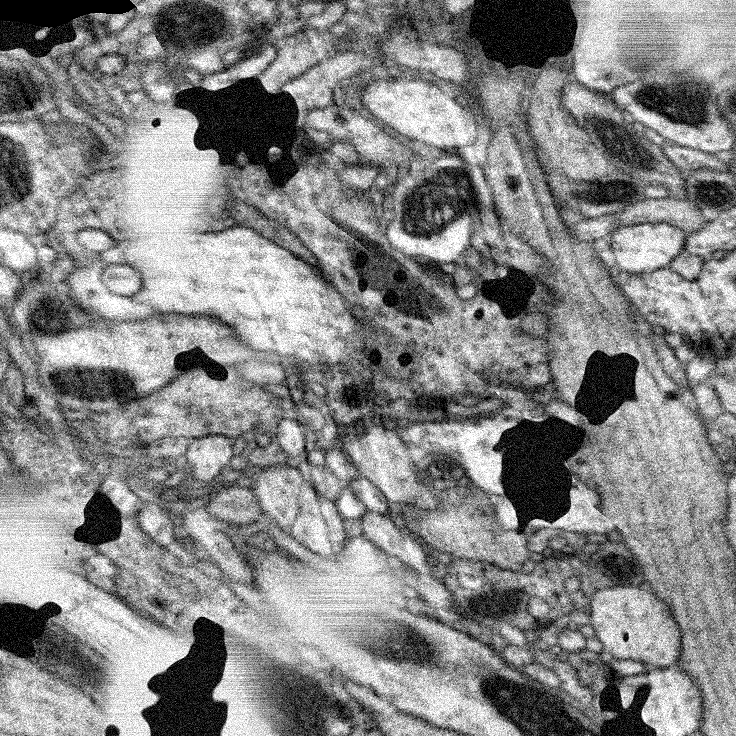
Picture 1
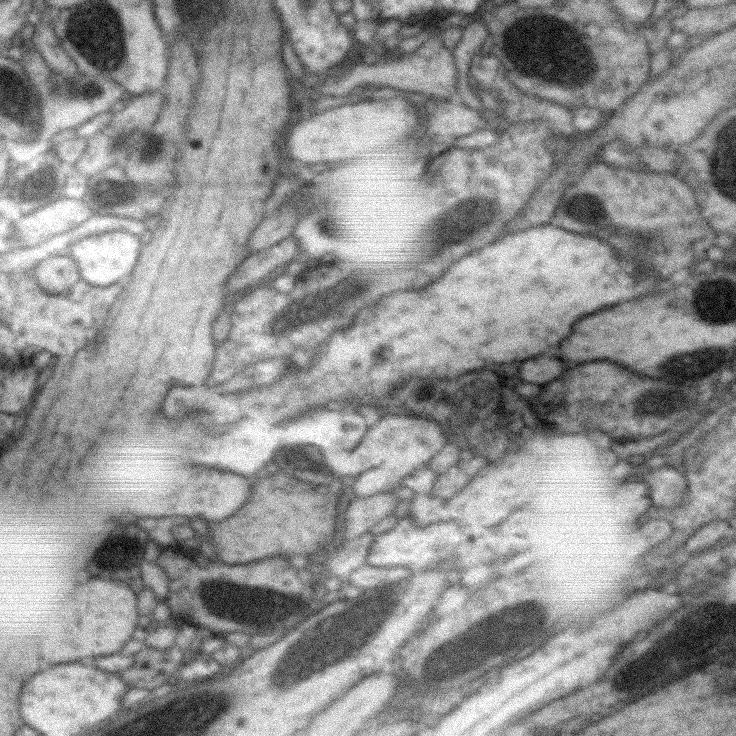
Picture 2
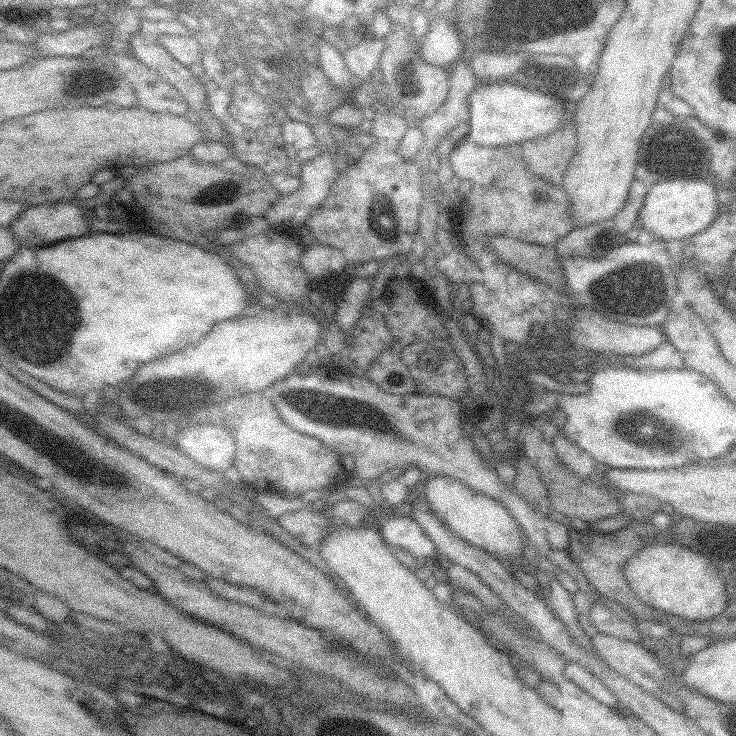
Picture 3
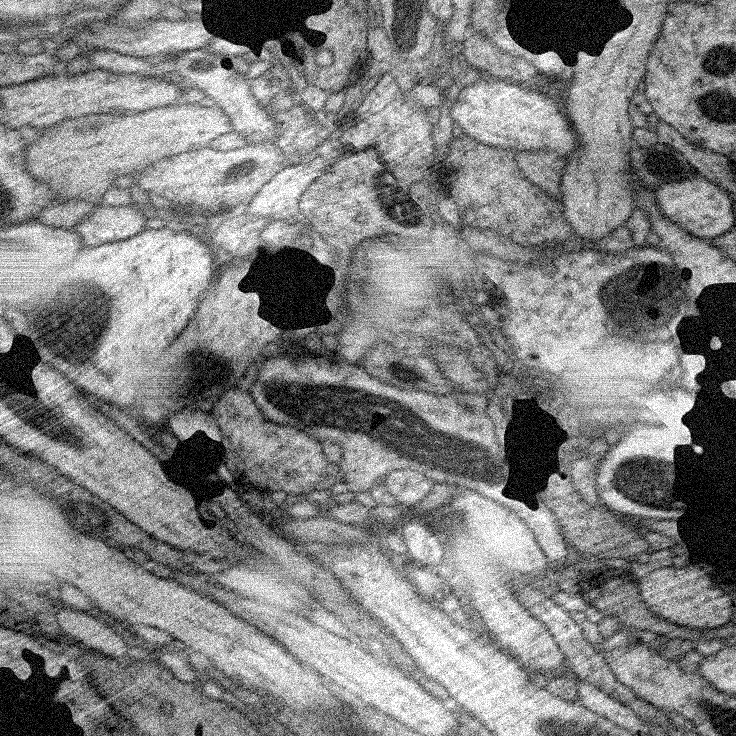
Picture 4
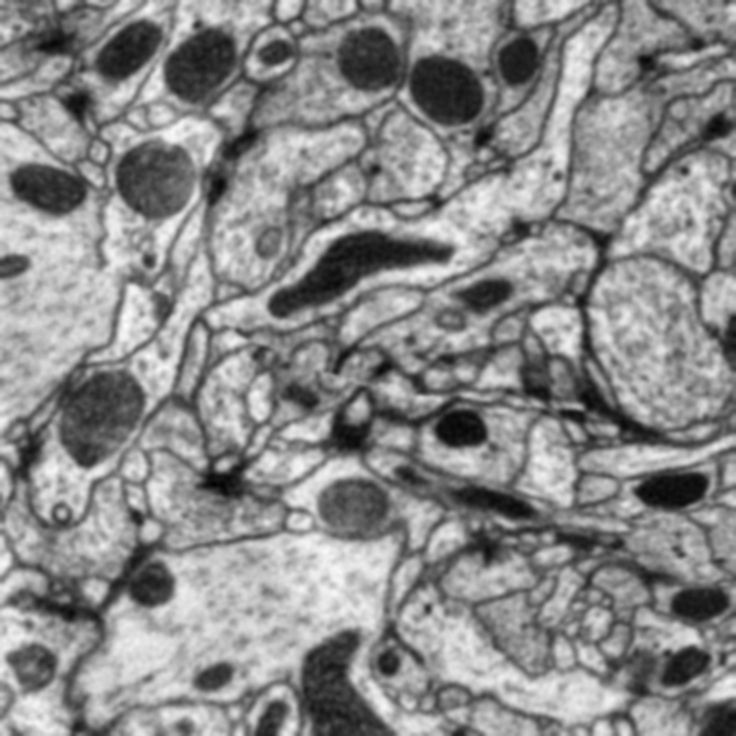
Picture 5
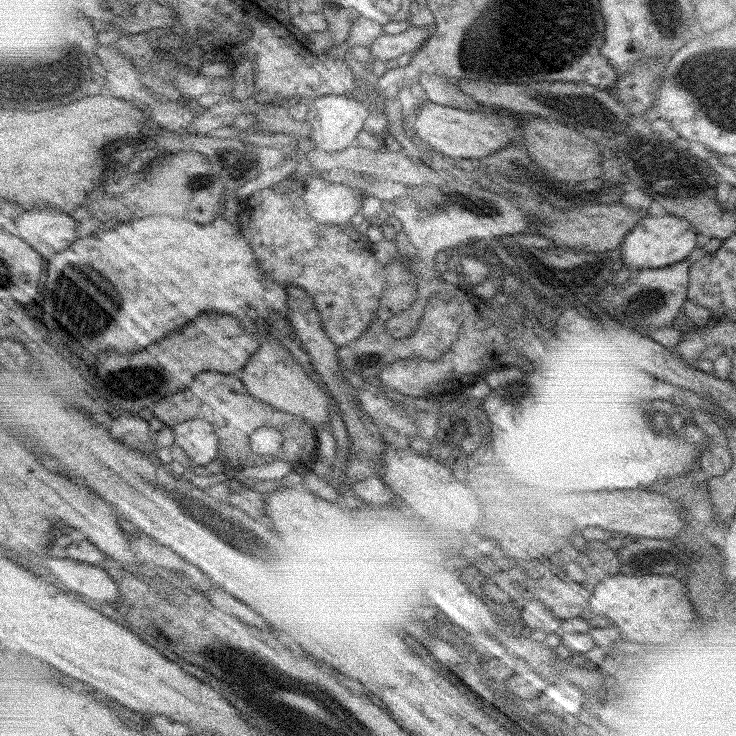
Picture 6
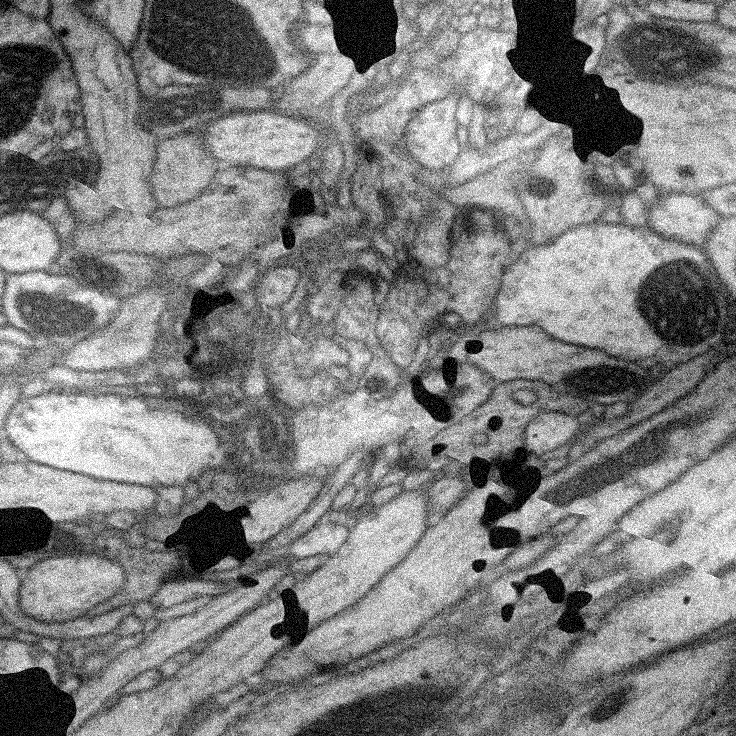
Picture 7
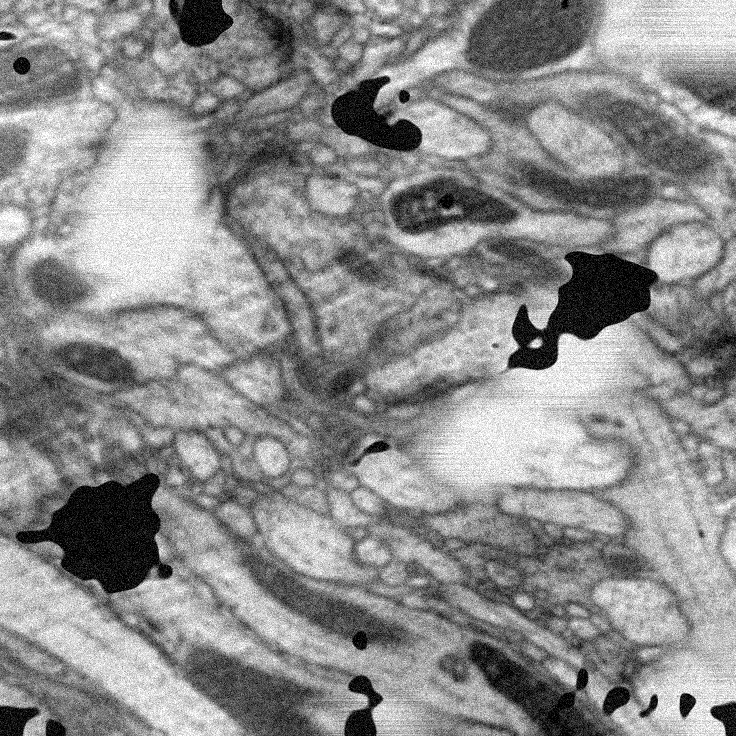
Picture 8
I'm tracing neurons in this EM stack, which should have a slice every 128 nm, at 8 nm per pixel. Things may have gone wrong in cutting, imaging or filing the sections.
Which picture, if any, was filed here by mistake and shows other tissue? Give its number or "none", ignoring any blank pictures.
5

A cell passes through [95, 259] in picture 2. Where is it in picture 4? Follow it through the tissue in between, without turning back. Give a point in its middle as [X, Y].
[697, 206]

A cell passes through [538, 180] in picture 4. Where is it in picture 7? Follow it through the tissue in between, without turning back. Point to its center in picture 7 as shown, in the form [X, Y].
[181, 170]

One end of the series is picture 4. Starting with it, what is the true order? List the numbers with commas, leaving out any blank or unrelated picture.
4, 3, 7, 6, 8, 1, 2

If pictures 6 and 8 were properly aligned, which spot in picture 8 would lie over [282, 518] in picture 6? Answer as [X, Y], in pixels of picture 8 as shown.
[288, 539]

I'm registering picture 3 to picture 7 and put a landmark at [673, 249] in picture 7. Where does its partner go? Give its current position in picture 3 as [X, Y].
[37, 257]

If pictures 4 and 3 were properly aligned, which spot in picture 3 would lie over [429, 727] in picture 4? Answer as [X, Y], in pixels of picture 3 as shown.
[426, 724]

